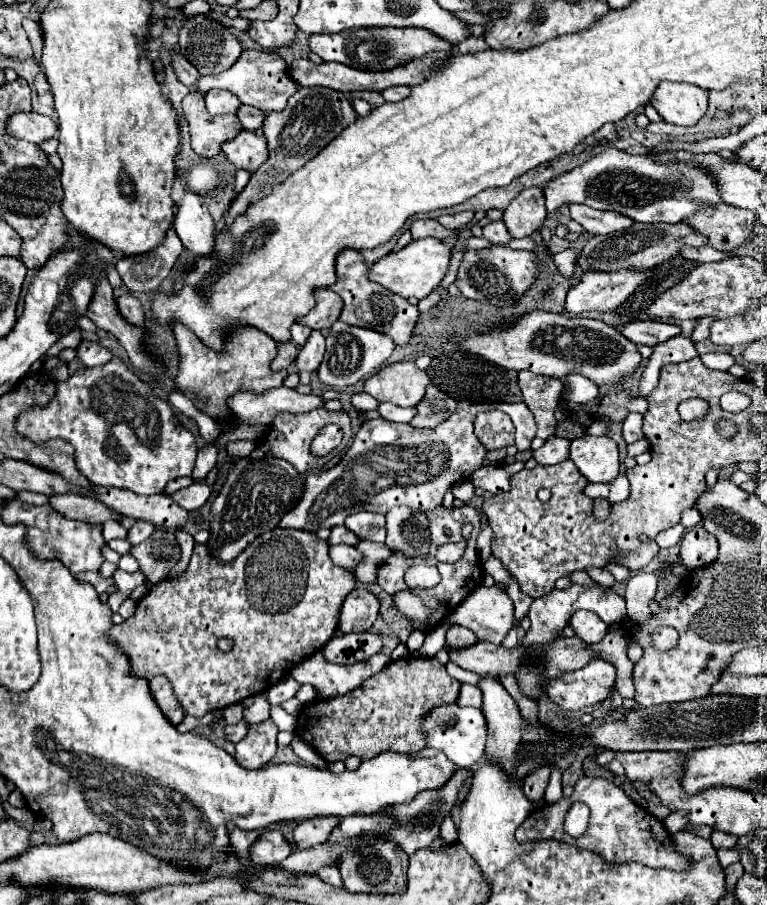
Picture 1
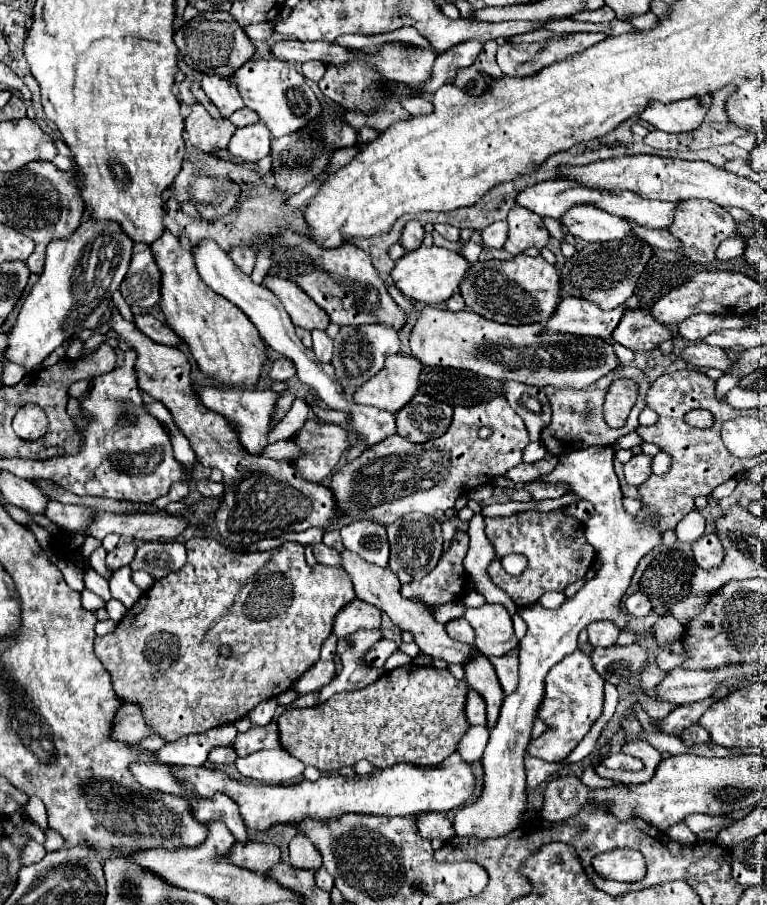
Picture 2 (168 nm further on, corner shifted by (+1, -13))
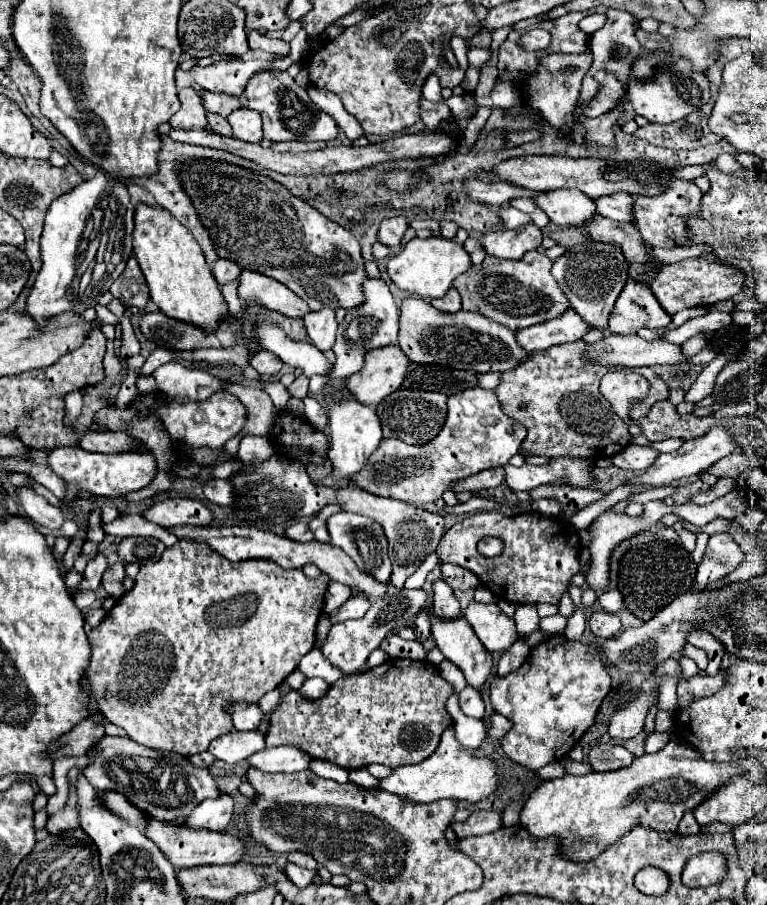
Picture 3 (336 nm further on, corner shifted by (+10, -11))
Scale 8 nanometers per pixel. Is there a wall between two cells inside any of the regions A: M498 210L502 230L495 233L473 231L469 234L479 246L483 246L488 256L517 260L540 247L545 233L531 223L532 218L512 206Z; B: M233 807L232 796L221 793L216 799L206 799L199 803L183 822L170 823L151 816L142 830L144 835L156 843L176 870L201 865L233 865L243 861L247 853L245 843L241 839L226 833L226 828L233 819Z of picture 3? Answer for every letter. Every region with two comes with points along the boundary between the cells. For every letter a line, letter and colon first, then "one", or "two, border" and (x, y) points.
A: two, border (530, 222), (525, 222), (510, 229), (502, 229)
B: two, border (182, 823), (194, 829), (225, 832)

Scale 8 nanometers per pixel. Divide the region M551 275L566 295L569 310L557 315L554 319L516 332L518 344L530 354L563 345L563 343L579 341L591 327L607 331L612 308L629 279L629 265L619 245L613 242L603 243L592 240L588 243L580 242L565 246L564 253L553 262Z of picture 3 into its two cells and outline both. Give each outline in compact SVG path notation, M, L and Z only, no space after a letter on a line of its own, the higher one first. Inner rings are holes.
M592 240L565 246L564 253L553 262L551 275L566 295L569 308L576 311L592 328L607 331L612 308L629 279L628 260L619 245Z
M569 308L554 319L517 331L516 337L518 344L525 351L533 354L563 343L579 341L590 329L591 325L588 325L576 311Z

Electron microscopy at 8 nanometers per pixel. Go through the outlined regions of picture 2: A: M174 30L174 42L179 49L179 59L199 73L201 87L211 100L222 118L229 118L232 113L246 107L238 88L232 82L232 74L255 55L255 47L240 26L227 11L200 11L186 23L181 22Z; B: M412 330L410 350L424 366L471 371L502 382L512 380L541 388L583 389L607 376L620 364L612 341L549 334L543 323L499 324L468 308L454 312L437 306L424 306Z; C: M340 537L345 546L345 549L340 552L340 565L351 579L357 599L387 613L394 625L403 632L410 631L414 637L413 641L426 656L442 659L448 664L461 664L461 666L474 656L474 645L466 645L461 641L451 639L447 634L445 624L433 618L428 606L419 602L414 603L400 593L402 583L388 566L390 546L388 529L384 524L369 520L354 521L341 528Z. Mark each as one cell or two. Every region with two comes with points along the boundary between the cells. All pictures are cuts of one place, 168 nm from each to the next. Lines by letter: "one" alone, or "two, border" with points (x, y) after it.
A: two, border (200, 75), (204, 73), (230, 79)
B: one
C: two, border (345, 549), (355, 552), (368, 562), (387, 566)

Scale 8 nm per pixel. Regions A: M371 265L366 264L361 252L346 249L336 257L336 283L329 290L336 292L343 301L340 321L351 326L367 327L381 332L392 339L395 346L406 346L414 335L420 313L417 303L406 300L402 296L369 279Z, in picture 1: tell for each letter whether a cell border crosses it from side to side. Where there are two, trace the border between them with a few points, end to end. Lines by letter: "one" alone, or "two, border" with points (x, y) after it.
A: one

